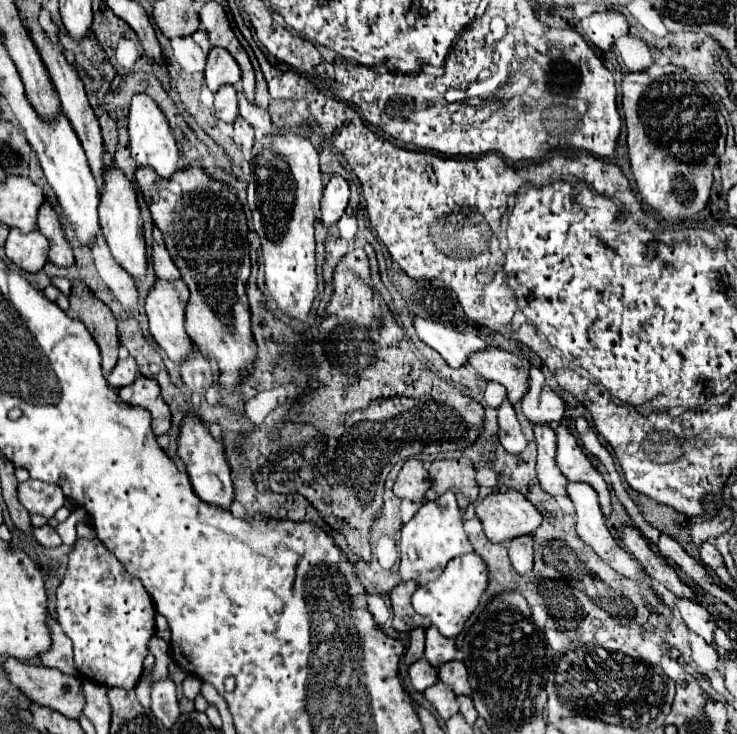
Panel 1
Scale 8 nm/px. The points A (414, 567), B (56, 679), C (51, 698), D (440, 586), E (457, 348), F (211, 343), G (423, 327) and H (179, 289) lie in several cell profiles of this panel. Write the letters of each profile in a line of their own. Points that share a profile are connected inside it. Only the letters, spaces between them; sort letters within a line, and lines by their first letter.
A
B C
D
E G
F
H

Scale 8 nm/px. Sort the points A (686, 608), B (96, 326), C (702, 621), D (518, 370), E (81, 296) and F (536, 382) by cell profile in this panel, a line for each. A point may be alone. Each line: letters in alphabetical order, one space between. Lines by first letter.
A C
B E
D
F

